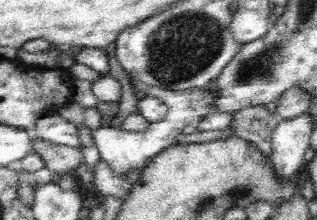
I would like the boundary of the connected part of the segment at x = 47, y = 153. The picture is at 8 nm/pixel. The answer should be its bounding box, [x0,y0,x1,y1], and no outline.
[32,139,84,176]

